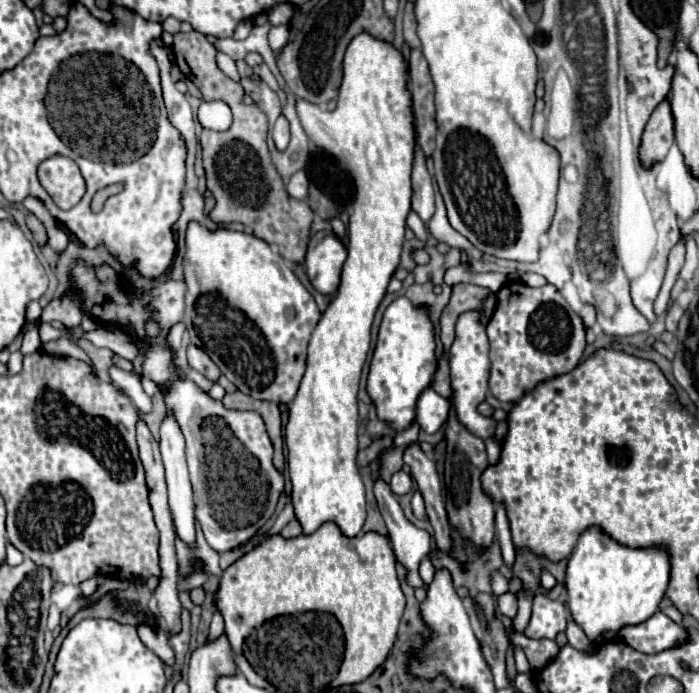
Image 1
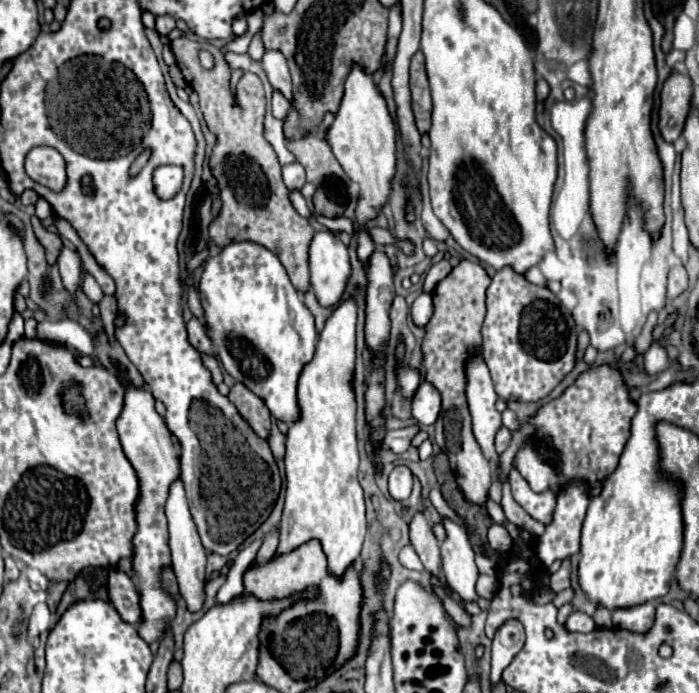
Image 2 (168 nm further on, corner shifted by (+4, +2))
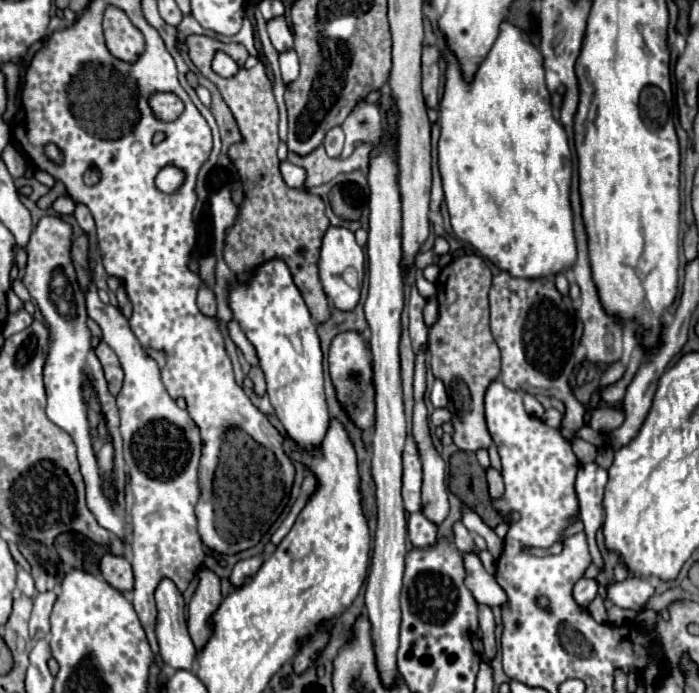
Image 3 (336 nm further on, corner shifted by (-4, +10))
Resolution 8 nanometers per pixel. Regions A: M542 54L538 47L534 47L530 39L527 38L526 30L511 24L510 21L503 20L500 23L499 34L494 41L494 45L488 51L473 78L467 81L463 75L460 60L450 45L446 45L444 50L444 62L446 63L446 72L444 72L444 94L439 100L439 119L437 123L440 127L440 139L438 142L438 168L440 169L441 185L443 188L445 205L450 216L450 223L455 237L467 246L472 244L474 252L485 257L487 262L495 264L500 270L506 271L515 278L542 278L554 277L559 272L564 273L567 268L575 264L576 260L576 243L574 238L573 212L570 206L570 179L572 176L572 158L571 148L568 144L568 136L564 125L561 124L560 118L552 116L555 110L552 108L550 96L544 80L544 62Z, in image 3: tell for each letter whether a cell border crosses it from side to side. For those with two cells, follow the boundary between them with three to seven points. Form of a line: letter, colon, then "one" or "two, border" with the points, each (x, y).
A: one

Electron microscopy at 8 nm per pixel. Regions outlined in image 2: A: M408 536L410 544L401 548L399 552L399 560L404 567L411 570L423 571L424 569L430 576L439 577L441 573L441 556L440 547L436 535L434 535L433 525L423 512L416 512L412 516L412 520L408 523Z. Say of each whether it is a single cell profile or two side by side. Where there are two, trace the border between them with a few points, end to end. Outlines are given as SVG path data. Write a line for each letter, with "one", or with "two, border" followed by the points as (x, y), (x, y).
A: two, border (409, 544), (414, 548), (421, 564), (425, 568)

